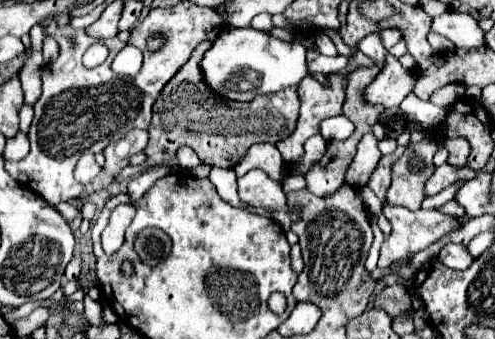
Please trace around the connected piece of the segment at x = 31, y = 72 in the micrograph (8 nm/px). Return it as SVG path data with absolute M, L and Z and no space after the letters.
M34 25L32 31L32 57L26 61L26 65L20 71L20 81L24 87L24 97L28 105L34 105L36 99L40 97L40 71L44 65L42 59L42 39L44 39L44 27L42 25Z

